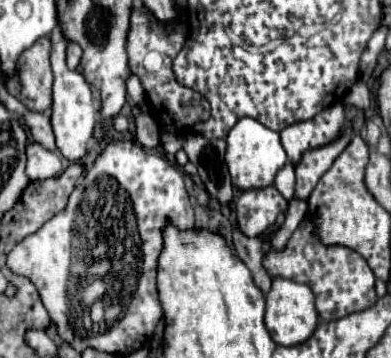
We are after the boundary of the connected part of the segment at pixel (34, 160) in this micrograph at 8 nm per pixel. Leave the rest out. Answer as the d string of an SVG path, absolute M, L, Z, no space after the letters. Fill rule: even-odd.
M39 143L27 145L27 175L31 181L43 181L63 173L59 153L41 147Z

